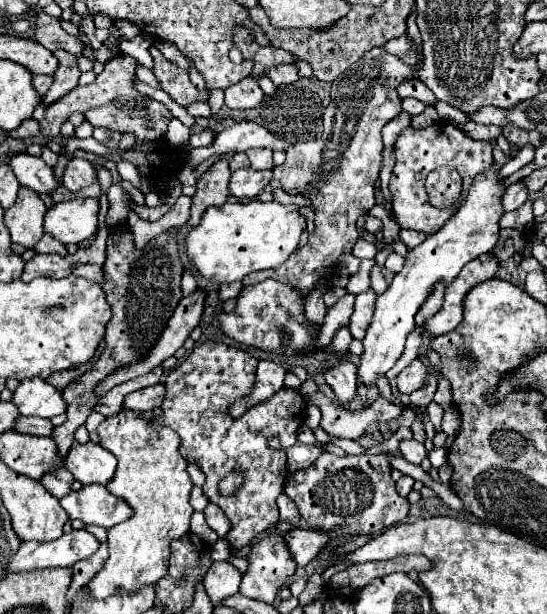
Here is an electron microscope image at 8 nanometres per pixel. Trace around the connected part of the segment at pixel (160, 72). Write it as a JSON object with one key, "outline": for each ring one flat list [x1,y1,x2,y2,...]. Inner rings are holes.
{"outline":[[155,45,149,49,149,53,153,57,153,75,173,101,177,101,181,107,189,107,195,101,209,99,209,93,199,93,199,89,189,81,189,73,179,65,167,61]]}

